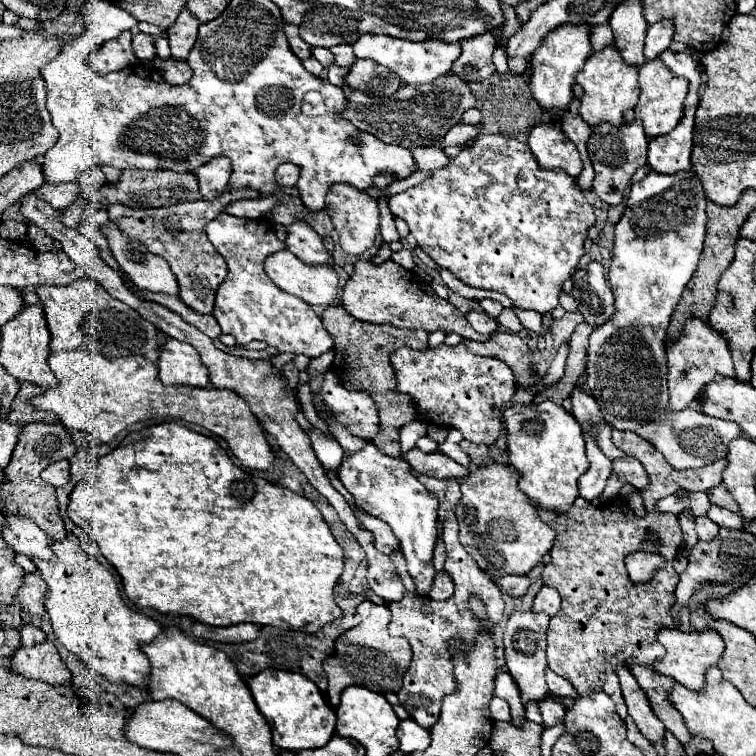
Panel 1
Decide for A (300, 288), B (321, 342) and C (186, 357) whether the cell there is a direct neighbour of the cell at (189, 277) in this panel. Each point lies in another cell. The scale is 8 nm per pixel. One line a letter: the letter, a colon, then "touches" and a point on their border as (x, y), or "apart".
A: apart
B: touches (221, 255)
C: apart

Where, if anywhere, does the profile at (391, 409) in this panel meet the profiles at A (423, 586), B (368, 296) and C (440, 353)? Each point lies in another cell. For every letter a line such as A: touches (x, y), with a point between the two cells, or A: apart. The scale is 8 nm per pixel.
A: touches (383, 451)
B: touches (381, 323)
C: touches (395, 374)

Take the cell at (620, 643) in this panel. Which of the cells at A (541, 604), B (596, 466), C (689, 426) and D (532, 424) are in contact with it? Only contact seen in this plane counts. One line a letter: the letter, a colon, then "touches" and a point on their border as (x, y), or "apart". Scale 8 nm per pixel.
A: touches (560, 598)
B: touches (586, 500)
C: touches (689, 468)
D: touches (558, 509)

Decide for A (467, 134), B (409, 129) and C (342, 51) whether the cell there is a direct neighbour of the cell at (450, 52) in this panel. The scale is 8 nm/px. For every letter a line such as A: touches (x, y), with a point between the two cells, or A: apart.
A: apart
B: touches (426, 82)
C: touches (352, 51)

